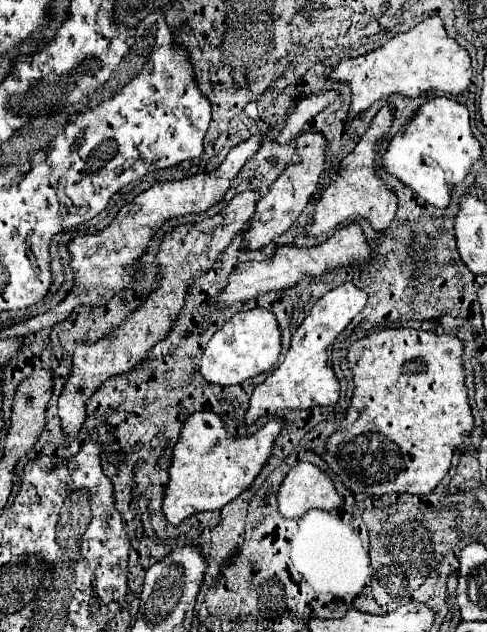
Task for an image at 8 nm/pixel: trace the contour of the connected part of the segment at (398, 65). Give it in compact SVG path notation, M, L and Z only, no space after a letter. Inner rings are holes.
M427 17L417 27L387 41L383 47L355 59L341 61L331 73L331 79L349 83L353 91L349 117L355 117L375 101L393 93L419 97L421 93L435 89L453 97L461 95L471 83L471 57L453 37L449 37L441 17Z

